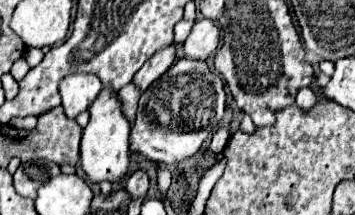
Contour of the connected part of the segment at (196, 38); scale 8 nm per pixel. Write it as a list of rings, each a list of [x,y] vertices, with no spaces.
[[[206,18],[196,20],[188,40],[184,42],[184,52],[192,60],[206,60],[210,54],[216,52],[220,44],[220,28]]]

